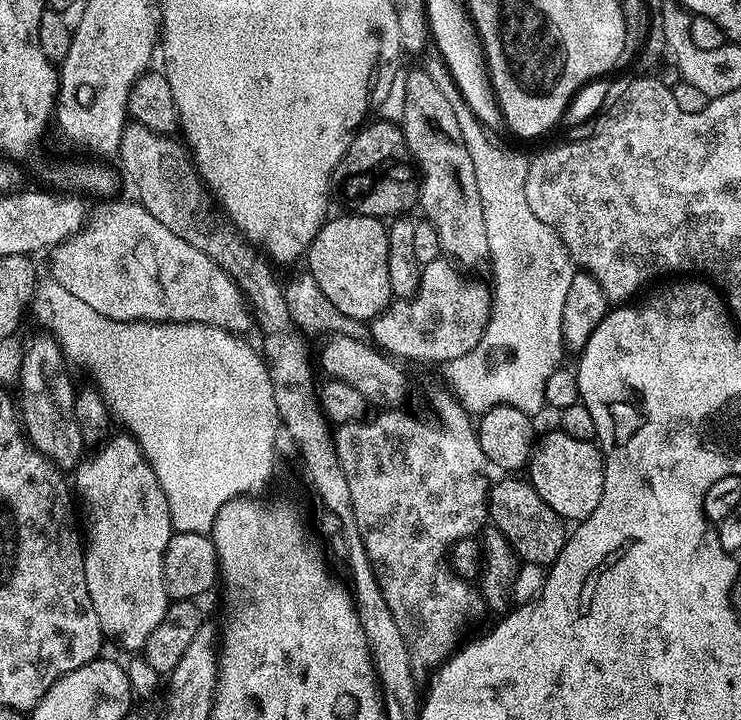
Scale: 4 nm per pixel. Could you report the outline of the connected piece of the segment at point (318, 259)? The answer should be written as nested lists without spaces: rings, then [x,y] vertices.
[[[333,215],[321,224],[306,253],[306,271],[314,276],[319,289],[342,314],[371,322],[393,299],[388,269],[388,231],[379,216],[343,215]]]

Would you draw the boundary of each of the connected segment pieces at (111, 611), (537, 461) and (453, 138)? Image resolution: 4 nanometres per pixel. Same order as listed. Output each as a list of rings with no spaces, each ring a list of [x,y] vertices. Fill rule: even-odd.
[[[113,435],[89,460],[81,459],[74,469],[74,488],[78,496],[80,491],[88,515],[88,525],[82,528],[86,590],[90,590],[100,631],[124,648],[140,650],[168,612],[164,555],[174,529],[166,494],[140,443],[123,435]]]
[[[559,430],[535,441],[532,458],[526,465],[530,483],[547,504],[568,522],[585,520],[598,506],[604,489],[604,458],[591,440],[570,438]]]
[[[412,72],[404,80],[404,124],[402,123],[402,131],[404,133],[404,141],[408,147],[408,152],[411,154],[415,167],[418,169],[420,175],[418,180],[418,204],[421,209],[424,207],[423,215],[432,223],[434,230],[438,230],[441,249],[443,249],[453,261],[461,260],[464,264],[476,264],[480,259],[485,259],[485,257],[488,256],[486,218],[482,214],[482,198],[478,190],[478,182],[474,178],[474,162],[470,162],[470,150],[466,150],[466,142],[462,138],[461,128],[458,127],[458,118],[454,118],[454,106],[450,106],[447,91],[445,91],[443,87],[440,89],[439,86],[436,85],[435,78],[428,72]]]

